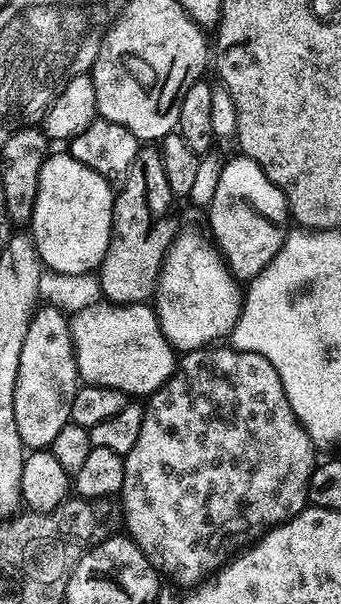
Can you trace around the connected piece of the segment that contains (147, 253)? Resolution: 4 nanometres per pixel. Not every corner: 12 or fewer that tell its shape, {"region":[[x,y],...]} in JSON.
{"region":[[138,148],[113,198],[104,300],[157,292],[179,232],[161,152]]}

